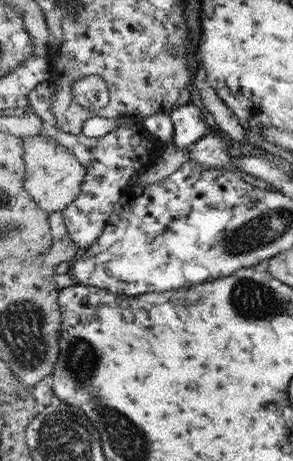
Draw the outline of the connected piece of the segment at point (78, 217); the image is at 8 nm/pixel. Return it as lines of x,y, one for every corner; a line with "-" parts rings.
48,80
33,91
31,110
37,117
43,118
42,135
53,137
55,141
58,141
58,145
75,153
79,157
79,161
88,169
88,175
79,199
73,201
63,212
68,229
67,234
73,237
82,251
86,251
99,243
117,206
131,190
133,182
141,170
145,170
159,161
159,158
171,145
158,139
149,129
144,127
143,120
138,118
117,118
119,129
105,135
105,137
91,137
84,133
79,135
67,133
65,129
59,127
57,115
53,113
53,102
55,102
55,94
57,94
55,84
57,83

